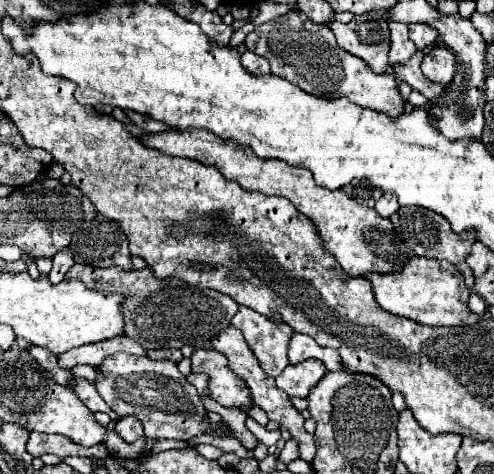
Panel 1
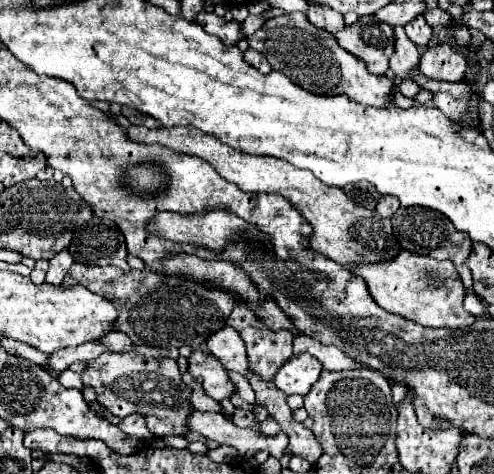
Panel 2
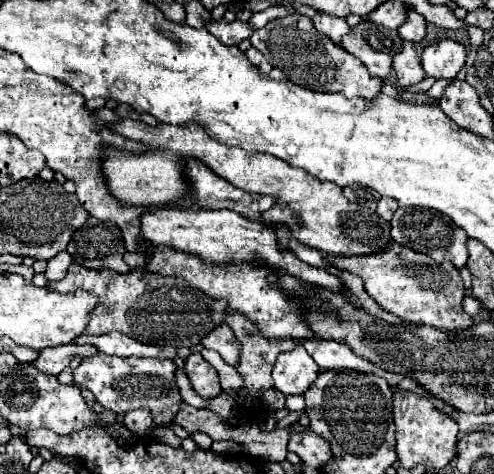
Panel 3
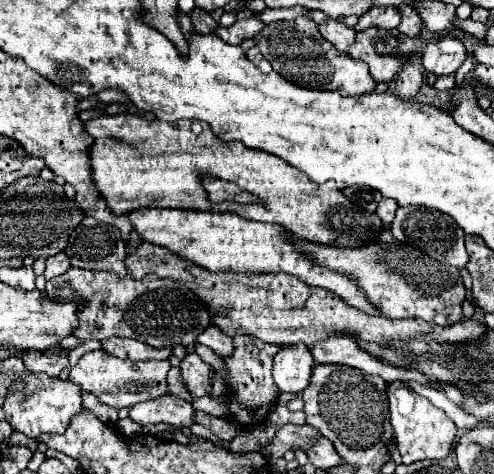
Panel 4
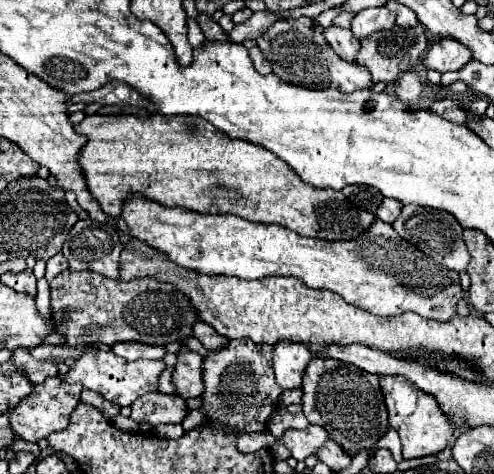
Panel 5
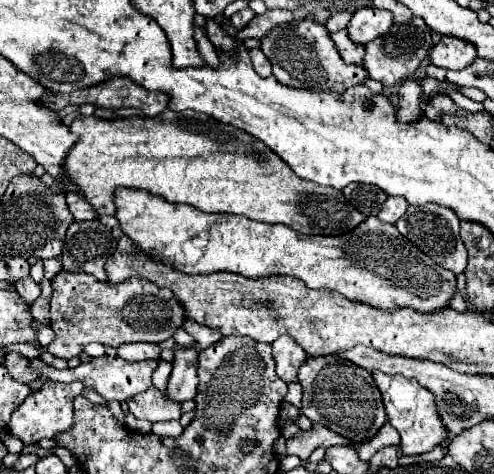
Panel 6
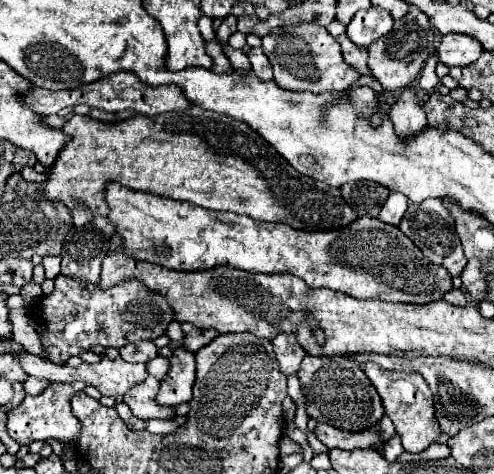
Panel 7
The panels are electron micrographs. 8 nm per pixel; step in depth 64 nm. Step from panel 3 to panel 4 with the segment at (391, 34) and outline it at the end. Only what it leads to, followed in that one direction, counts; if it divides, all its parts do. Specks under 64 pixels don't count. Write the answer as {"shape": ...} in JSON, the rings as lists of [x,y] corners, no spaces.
{"shape":[[[366,28],[356,32],[356,40],[348,52],[352,58],[370,66],[370,74],[376,82],[390,82],[402,68],[402,58],[420,48],[422,38],[408,38],[398,30]]]}

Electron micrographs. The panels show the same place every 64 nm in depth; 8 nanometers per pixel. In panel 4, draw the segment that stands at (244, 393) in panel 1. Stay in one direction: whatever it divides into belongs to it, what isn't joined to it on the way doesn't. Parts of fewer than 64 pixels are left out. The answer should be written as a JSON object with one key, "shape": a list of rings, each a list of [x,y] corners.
{"shape":[[[188,352],[180,362],[180,368],[182,368],[182,378],[194,398],[210,394],[212,368],[206,362],[202,362],[202,358],[196,352]]]}

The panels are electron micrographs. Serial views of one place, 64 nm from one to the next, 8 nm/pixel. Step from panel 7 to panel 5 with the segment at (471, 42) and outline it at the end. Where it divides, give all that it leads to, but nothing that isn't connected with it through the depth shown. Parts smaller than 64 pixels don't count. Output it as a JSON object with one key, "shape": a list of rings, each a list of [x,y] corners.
{"shape":[[[438,38],[432,42],[430,50],[424,54],[424,66],[436,72],[460,70],[472,60],[472,52],[452,38]]]}

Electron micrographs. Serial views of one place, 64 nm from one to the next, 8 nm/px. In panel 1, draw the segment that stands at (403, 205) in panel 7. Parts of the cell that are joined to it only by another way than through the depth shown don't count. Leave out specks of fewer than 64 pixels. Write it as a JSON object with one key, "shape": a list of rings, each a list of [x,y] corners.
{"shape":[[[390,192],[382,194],[382,196],[378,198],[378,202],[376,202],[376,210],[378,210],[384,218],[390,218],[390,214],[394,214],[398,208],[400,208],[400,206],[398,206],[398,200],[396,200],[396,196],[390,194]]]}

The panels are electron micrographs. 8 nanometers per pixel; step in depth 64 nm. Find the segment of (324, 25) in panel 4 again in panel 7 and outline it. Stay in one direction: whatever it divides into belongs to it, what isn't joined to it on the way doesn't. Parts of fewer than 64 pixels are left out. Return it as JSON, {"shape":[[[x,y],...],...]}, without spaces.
{"shape":[[[346,34],[336,36],[336,40],[338,40],[338,44],[342,46],[342,56],[344,56],[344,60],[346,60],[352,68],[356,68],[360,74],[370,74],[370,70],[368,70],[368,66],[366,66],[366,58],[368,58],[366,48],[360,48],[360,46],[352,44]]]}

